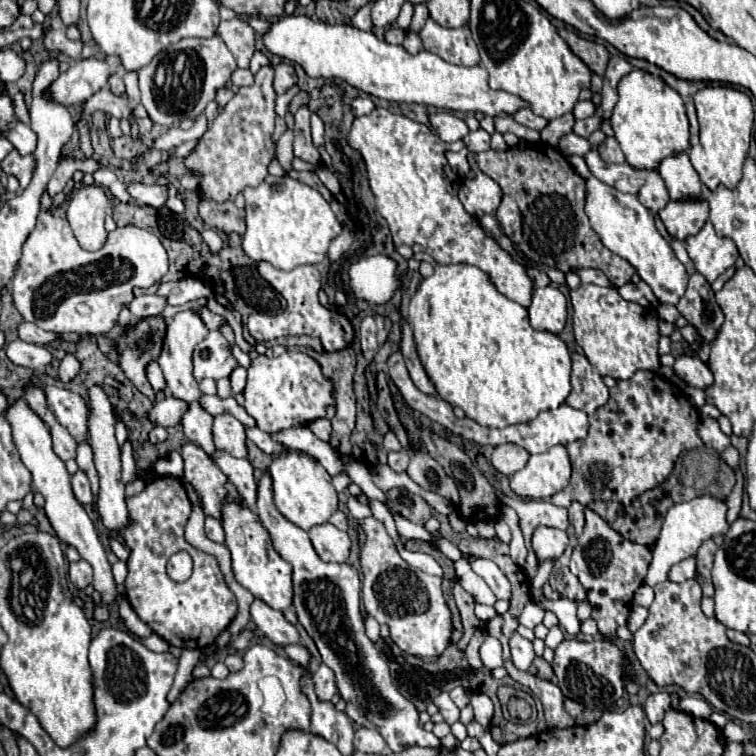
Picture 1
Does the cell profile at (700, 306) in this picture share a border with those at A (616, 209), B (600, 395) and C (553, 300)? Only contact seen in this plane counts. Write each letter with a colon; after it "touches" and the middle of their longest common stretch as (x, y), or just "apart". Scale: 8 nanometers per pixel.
A: touches (684, 291)
B: apart
C: apart

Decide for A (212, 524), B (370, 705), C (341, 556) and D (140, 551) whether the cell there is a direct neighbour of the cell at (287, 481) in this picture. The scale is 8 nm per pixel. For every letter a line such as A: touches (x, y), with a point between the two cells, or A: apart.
A: apart
B: touches (277, 508)
C: touches (317, 524)
D: apart

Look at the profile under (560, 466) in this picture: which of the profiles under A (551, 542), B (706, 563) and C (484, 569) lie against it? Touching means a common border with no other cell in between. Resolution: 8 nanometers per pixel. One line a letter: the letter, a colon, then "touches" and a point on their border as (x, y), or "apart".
A: apart
B: apart
C: apart

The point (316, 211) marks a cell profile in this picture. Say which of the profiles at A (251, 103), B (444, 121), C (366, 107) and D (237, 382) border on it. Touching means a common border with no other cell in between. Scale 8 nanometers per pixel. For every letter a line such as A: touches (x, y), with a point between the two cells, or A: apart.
A: touches (257, 184)
B: apart
C: apart
D: apart

